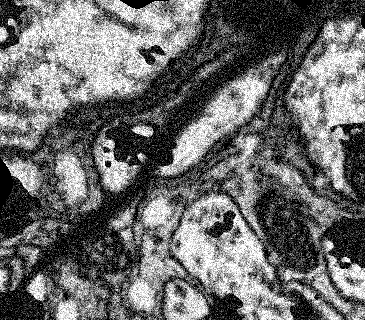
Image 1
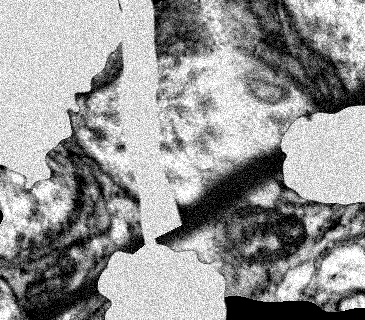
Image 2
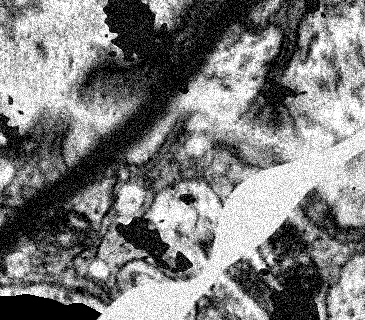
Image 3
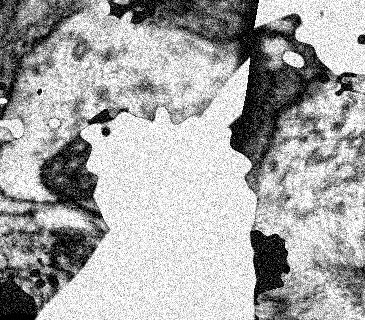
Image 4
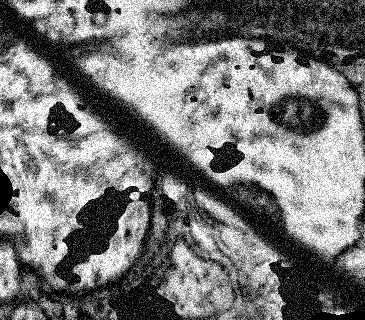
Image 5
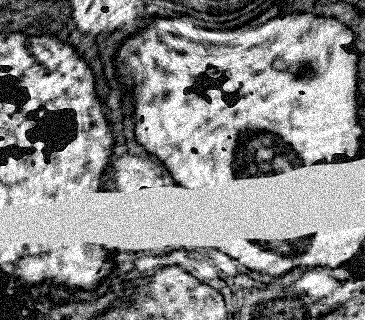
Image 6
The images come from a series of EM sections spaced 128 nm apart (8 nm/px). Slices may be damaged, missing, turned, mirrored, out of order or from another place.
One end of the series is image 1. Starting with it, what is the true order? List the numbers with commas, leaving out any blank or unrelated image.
1, 3, 2, 4, 6, 5

